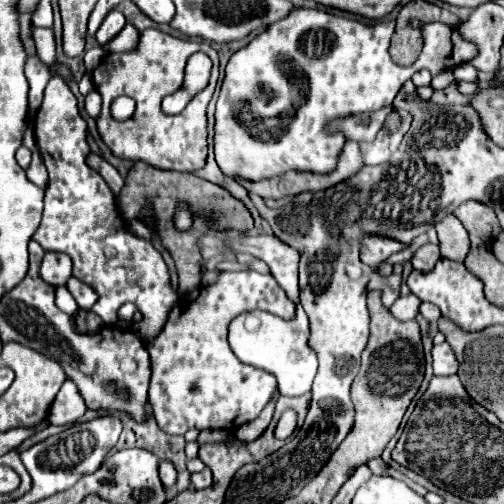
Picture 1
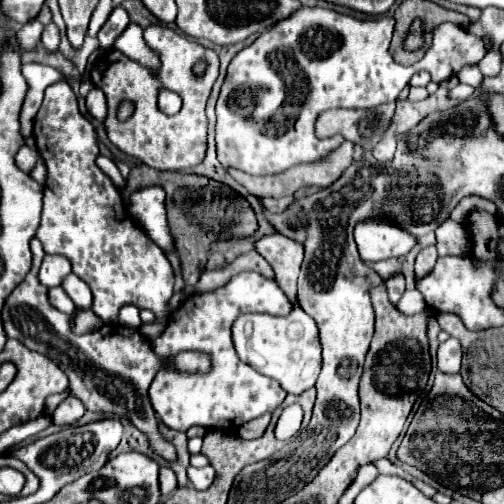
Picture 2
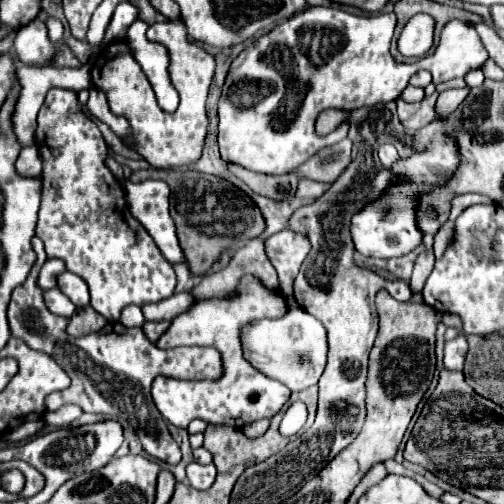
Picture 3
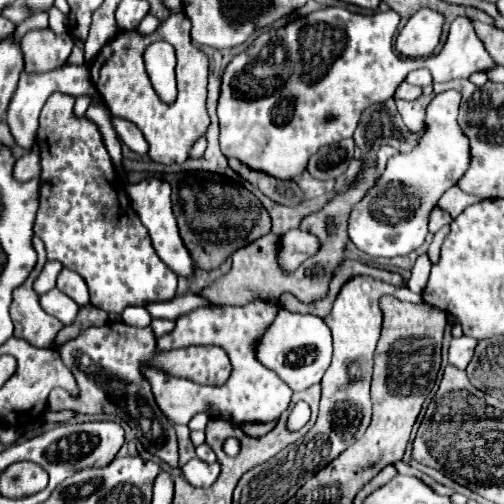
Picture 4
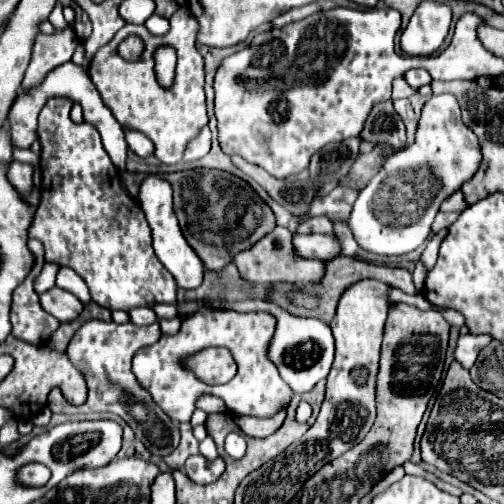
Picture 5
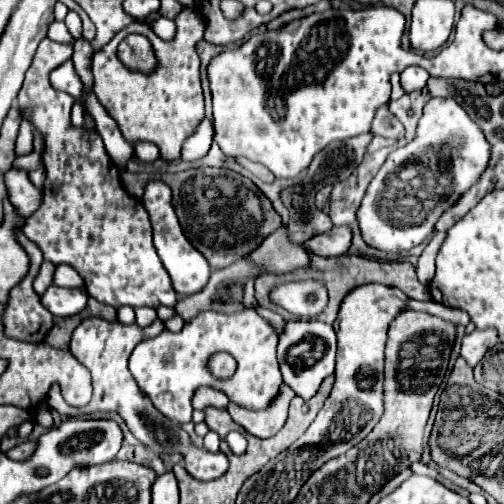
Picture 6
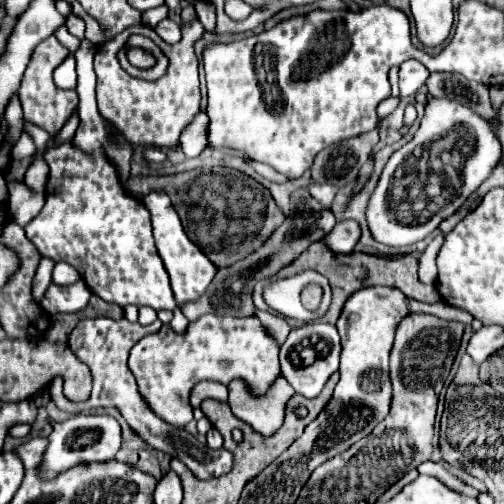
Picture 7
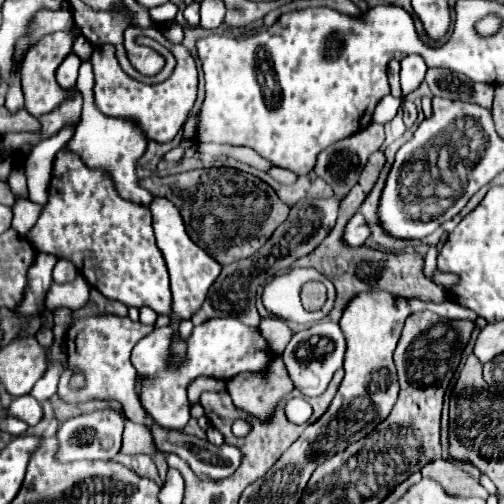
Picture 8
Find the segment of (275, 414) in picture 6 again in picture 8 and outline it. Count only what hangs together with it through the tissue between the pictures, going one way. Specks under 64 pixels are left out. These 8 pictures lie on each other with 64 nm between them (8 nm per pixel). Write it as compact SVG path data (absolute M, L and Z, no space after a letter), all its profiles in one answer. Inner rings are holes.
M276 356L272 364L268 364L268 372L264 376L252 376L252 372L242 372L226 382L226 388L234 400L234 404L246 410L252 416L270 416L280 402L280 398L294 388L288 370L284 368L284 360Z

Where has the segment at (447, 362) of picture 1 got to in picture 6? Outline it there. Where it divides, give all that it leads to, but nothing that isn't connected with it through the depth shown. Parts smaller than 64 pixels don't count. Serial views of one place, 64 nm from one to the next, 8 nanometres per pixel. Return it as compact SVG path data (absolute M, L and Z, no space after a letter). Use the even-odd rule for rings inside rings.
M486 328L486 330L474 330L472 334L466 334L464 336L464 342L462 342L462 358L466 358L466 362L470 366L476 366L484 354L494 348L496 344L500 344L500 338L498 338L498 332L494 328Z

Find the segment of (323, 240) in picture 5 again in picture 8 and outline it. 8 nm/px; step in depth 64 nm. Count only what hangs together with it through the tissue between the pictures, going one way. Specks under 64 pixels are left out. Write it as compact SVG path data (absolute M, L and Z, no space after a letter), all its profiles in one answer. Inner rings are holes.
M358 212L346 226L346 232L344 232L344 240L350 244L350 246L362 246L366 240L370 238L370 228L364 220L364 216Z

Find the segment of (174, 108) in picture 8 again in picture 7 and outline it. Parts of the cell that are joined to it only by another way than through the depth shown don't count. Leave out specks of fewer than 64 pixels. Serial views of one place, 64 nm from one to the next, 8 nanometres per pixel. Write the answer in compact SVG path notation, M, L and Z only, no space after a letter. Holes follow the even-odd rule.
M198 20L192 24L182 24L182 40L178 44L166 44L150 26L138 24L138 26L126 28L116 38L112 38L106 44L96 48L94 70L98 76L96 98L98 98L100 114L106 120L110 120L116 128L120 128L124 132L124 136L128 140L132 140L132 144L136 144L136 146L154 144L158 148L164 148L164 146L172 148L178 144L182 130L198 114L200 84L198 84L198 58L194 54L194 42L202 36L202 32L204 32L204 28ZM132 34L142 34L142 36L152 38L164 50L164 54L170 56L170 68L164 78L160 78L156 82L146 82L146 80L132 78L128 72L122 70L122 66L116 58L116 52L120 50L120 46L124 46L128 42L128 38Z

